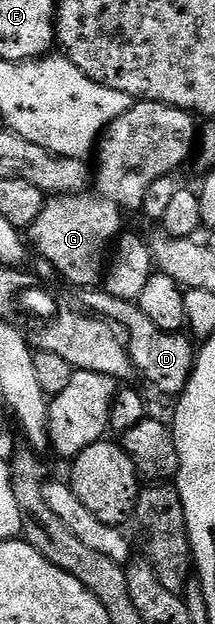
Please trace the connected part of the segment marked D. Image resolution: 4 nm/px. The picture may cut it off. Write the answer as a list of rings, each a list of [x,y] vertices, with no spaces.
[[[91,288],[84,294],[87,295],[83,298],[82,309],[110,322],[125,335],[127,354],[131,357],[131,364],[135,367],[138,377],[143,377],[149,385],[156,386],[163,394],[182,394],[191,369],[195,366],[196,343],[186,333],[159,330],[157,324],[153,324],[153,320],[149,320],[149,316],[145,316],[145,312],[141,312],[136,303],[121,300],[107,293],[106,289]]]

